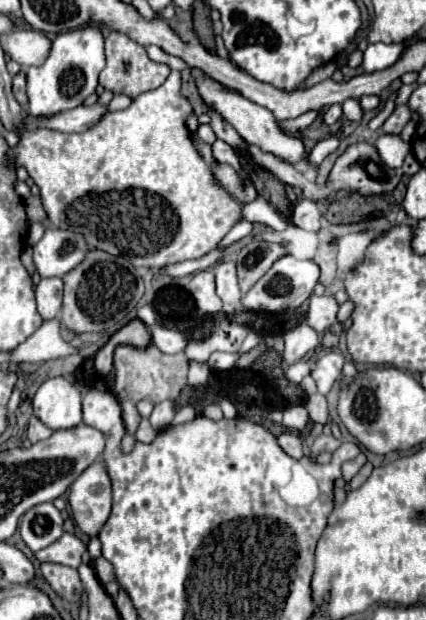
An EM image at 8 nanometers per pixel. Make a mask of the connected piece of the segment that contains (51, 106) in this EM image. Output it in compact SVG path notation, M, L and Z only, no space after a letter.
M83 27L77 31L61 33L53 39L49 59L39 67L27 69L27 97L29 97L29 113L37 119L57 115L61 111L75 109L83 105L83 101L95 91L99 71L105 67L103 55L103 33L99 27Z

